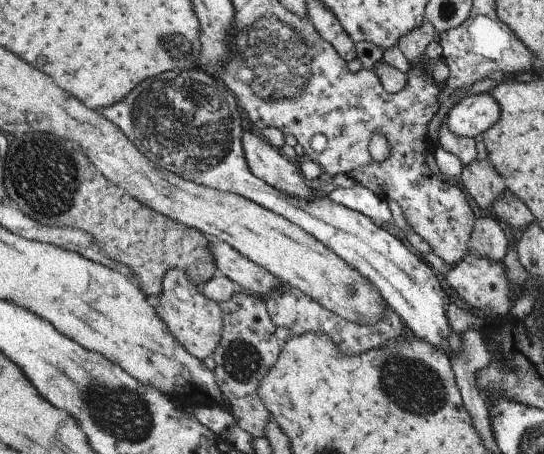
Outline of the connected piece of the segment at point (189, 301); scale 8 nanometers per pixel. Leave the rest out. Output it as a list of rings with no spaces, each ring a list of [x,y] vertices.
[[[173,268],[166,271],[162,279],[162,290],[157,313],[163,322],[167,324],[169,331],[176,337],[177,341],[196,358],[205,359],[216,350],[221,339],[223,327],[221,306],[211,298],[202,293],[201,286],[194,284],[185,270]]]

